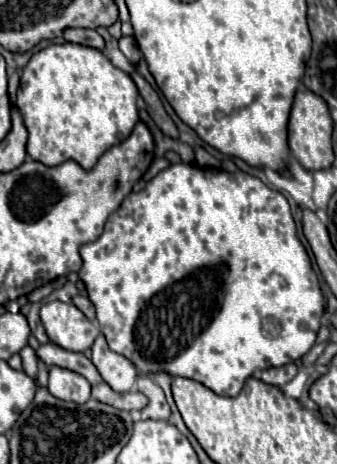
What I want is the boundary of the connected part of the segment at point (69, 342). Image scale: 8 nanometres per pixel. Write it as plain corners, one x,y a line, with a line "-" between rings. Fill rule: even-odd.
62,301
44,303
40,309
40,319
50,341
68,351
90,349
100,333
98,327
92,321
88,321
84,313
76,309
76,305
72,303

